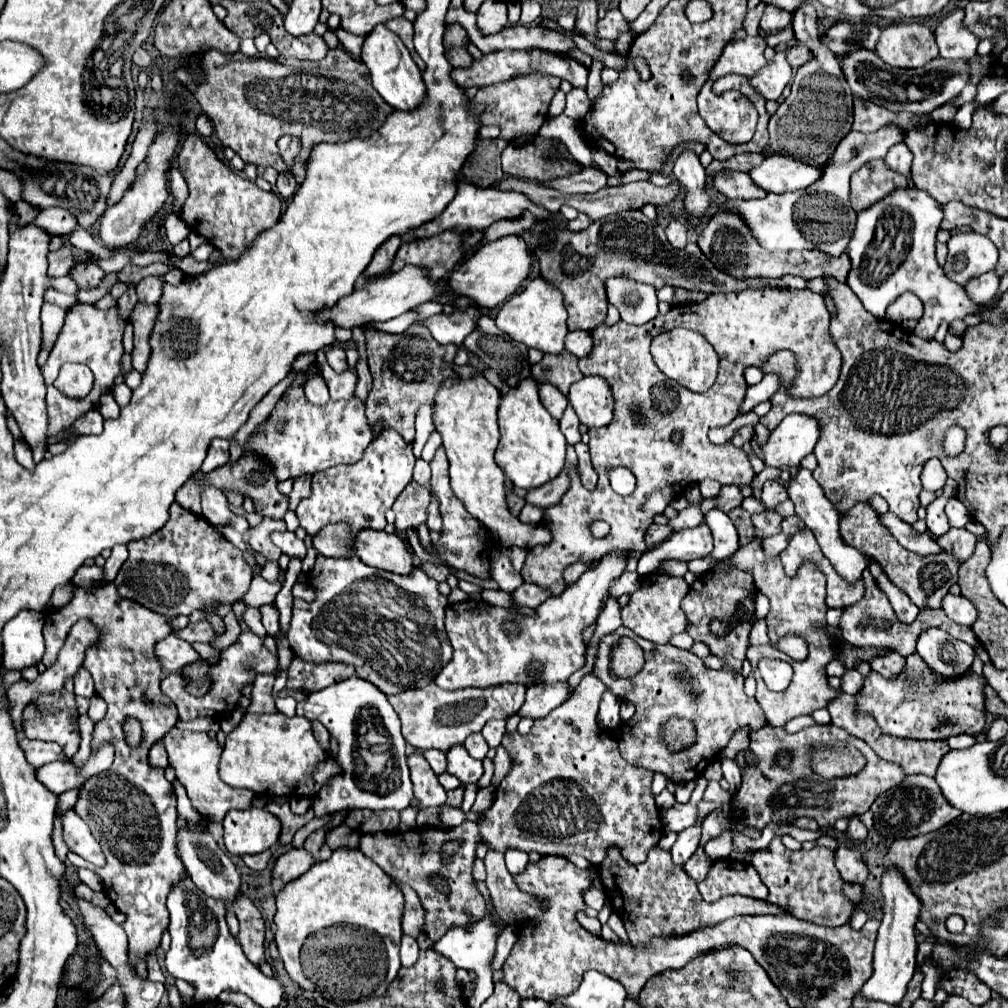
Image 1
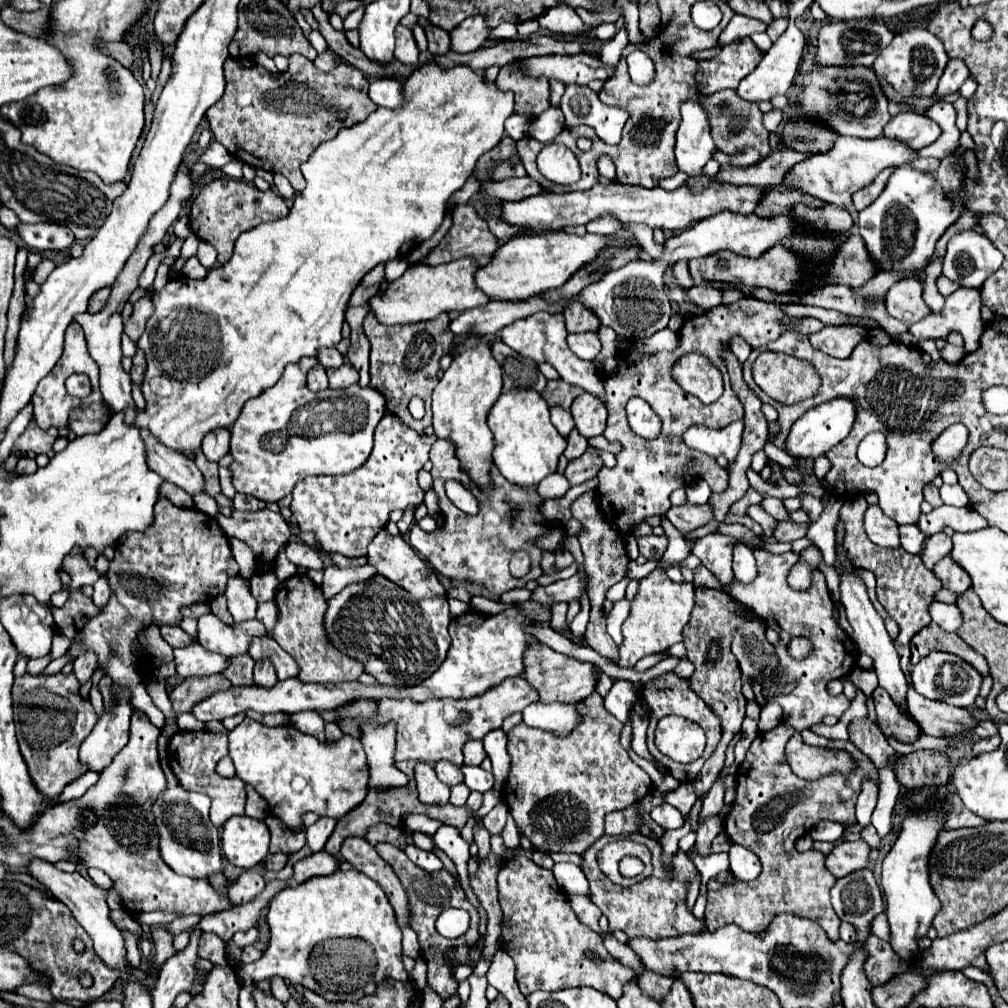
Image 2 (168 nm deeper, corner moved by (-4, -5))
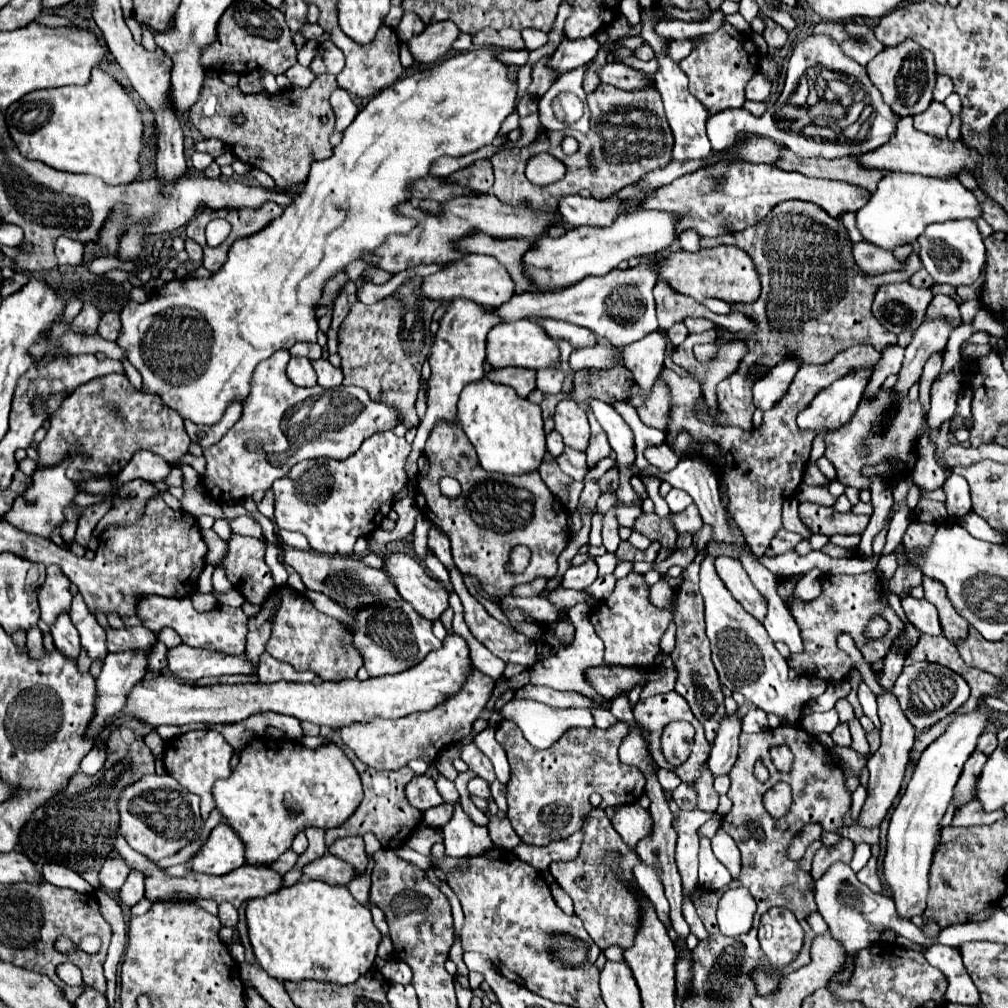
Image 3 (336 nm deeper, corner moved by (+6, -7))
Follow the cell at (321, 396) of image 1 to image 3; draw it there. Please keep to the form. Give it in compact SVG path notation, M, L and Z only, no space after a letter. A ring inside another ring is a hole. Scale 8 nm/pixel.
M291 357L289 365L287 365L287 377L297 387L313 387L313 385L317 385L311 361L305 359L305 357Z

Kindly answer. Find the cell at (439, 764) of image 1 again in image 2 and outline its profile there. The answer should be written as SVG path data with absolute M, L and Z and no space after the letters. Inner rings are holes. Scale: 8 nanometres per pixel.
M439 761L435 765L435 773L439 777L439 781L447 783L447 785L457 785L463 781L463 773L457 765L451 765L449 761Z

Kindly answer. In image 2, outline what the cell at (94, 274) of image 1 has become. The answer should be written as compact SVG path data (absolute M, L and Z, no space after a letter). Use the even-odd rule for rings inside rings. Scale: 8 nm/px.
M103 287L103 289L95 291L95 293L91 295L91 301L89 301L89 311L91 311L91 313L101 311L101 309L105 307L109 295L111 295L111 287Z

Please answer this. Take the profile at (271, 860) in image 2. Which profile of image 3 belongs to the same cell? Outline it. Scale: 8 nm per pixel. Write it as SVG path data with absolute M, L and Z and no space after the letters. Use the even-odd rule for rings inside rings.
M287 851L285 855L281 855L281 859L277 861L277 863L273 863L273 871L277 871L279 875L285 875L295 863L297 863L297 859L299 859L299 855L295 853L295 851Z

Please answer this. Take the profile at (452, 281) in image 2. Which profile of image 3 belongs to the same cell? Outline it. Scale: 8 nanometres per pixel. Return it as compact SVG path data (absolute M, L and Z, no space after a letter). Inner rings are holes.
M469 253L467 257L459 259L457 263L449 263L445 269L437 271L435 275L425 277L423 291L427 291L429 299L453 299L453 297L465 297L479 305L485 305L489 309L501 307L515 295L515 283L507 269L491 255L477 255Z

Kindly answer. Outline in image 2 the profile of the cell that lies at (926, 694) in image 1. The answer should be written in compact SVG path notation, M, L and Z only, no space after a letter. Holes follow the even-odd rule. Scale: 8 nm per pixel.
M877 687L873 691L873 701L875 701L875 711L877 711L877 721L881 721L881 729L887 737L895 737L901 743L915 743L921 737L921 727L915 723L913 717L907 713L899 711L891 695Z

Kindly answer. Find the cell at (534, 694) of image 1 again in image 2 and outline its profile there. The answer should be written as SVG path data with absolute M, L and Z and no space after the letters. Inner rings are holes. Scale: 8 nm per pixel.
M539 645L539 653L527 653L527 683L537 691L541 703L575 705L595 691L595 671L591 663L581 663L567 655L555 653L547 645Z

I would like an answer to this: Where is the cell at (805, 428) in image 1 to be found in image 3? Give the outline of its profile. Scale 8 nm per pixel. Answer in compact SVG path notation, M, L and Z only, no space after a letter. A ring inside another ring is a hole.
M861 367L861 369L853 369L849 371L845 377L841 377L839 381L831 383L829 387L825 387L815 399L813 403L799 413L797 417L797 425L803 429L803 431L817 431L817 433L823 433L825 429L831 431L831 429L837 429L841 425L845 425L853 413L857 411L861 399L863 399L863 391L867 387L867 383L871 381L871 375L873 375L875 367Z

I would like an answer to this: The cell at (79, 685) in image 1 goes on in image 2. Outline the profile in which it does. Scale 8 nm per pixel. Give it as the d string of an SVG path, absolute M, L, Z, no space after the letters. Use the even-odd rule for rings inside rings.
M83 653L81 657L77 657L77 659L73 661L73 673L75 673L75 677L79 679L79 683L81 683L81 685L83 685L83 683L87 683L87 681L91 679L93 671L97 669L95 661L97 661L95 653Z

